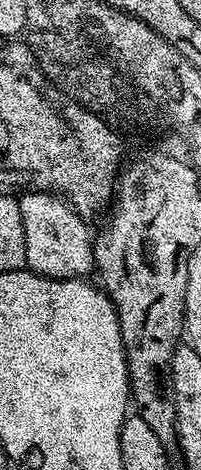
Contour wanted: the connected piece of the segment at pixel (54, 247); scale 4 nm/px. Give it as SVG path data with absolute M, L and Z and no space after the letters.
M26 191L18 197L26 236L26 268L34 273L56 279L85 278L95 272L92 229L59 194L49 191Z

